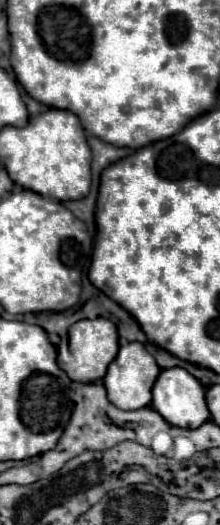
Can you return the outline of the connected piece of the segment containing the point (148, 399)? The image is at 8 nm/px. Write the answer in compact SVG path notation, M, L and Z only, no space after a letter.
M142 343L122 345L118 351L118 357L110 363L108 373L104 377L104 385L108 391L110 403L114 403L118 409L124 409L124 411L148 407L152 403L152 385L154 385L158 375L160 375L160 367Z

